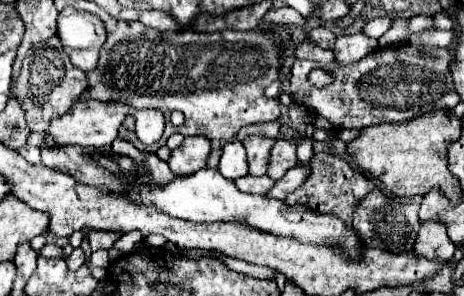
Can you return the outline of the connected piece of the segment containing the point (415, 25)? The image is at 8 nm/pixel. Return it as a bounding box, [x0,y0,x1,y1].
[409,16,433,32]

